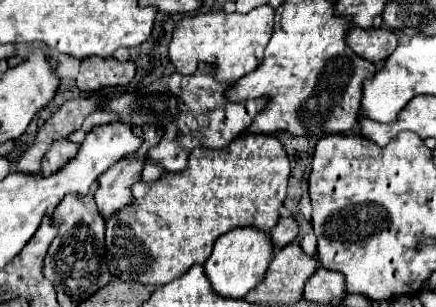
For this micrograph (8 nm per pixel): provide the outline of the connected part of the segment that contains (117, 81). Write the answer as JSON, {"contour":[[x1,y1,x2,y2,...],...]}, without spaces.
{"contour":[[88,57,82,59,76,85,80,91,98,91,104,87,124,87,134,79,136,65,132,61,116,61,112,57]]}

